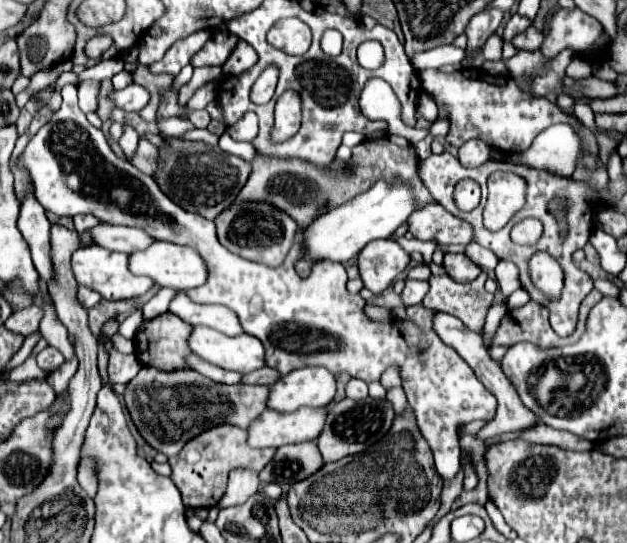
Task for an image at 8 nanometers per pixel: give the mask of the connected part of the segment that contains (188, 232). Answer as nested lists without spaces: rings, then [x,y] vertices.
[[[62,101],[60,111],[28,143],[28,147],[26,147],[26,151],[20,159],[20,165],[32,175],[36,199],[40,201],[40,205],[48,213],[54,213],[58,217],[74,217],[78,213],[92,213],[102,223],[140,227],[140,229],[150,231],[150,235],[154,235],[160,241],[190,245],[190,247],[198,249],[198,253],[202,253],[202,257],[206,257],[206,263],[210,265],[210,277],[208,277],[206,285],[190,289],[190,291],[186,291],[186,295],[194,303],[216,303],[216,305],[226,305],[228,309],[236,311],[244,331],[258,337],[264,343],[266,365],[276,369],[280,373],[280,377],[284,377],[286,373],[290,373],[298,367],[324,365],[332,373],[344,371],[350,377],[372,383],[372,381],[380,379],[382,371],[388,365],[398,365],[400,375],[404,379],[402,385],[404,385],[406,397],[410,399],[410,405],[414,409],[414,415],[416,415],[416,421],[418,421],[422,435],[430,443],[438,475],[444,481],[452,481],[458,475],[458,435],[456,435],[456,427],[460,423],[468,423],[468,421],[476,421],[476,419],[490,421],[494,417],[494,413],[496,413],[494,411],[494,397],[486,389],[480,389],[480,381],[476,379],[474,371],[462,361],[462,357],[458,357],[458,353],[454,349],[444,345],[434,331],[430,331],[430,317],[434,315],[434,311],[428,311],[422,305],[416,305],[416,307],[408,307],[408,317],[412,319],[412,323],[404,323],[404,321],[378,323],[378,321],[372,321],[362,311],[364,299],[360,295],[350,295],[346,291],[348,279],[346,279],[344,265],[328,261],[328,259],[324,259],[322,263],[320,261],[312,263],[310,275],[306,279],[300,279],[296,275],[294,265],[298,259],[306,257],[306,253],[308,253],[306,247],[304,247],[304,241],[302,241],[302,231],[306,227],[300,229],[292,249],[288,251],[283,264],[278,265],[278,267],[254,263],[254,261],[248,261],[244,257],[230,253],[216,239],[216,229],[214,229],[212,221],[198,217],[196,213],[184,211],[182,207],[178,207],[174,201],[170,201],[160,191],[154,177],[144,175],[142,171],[138,171],[126,159],[116,157],[114,151],[110,149],[104,133],[88,123],[86,115],[78,109],[78,105],[64,105],[64,101]]]

